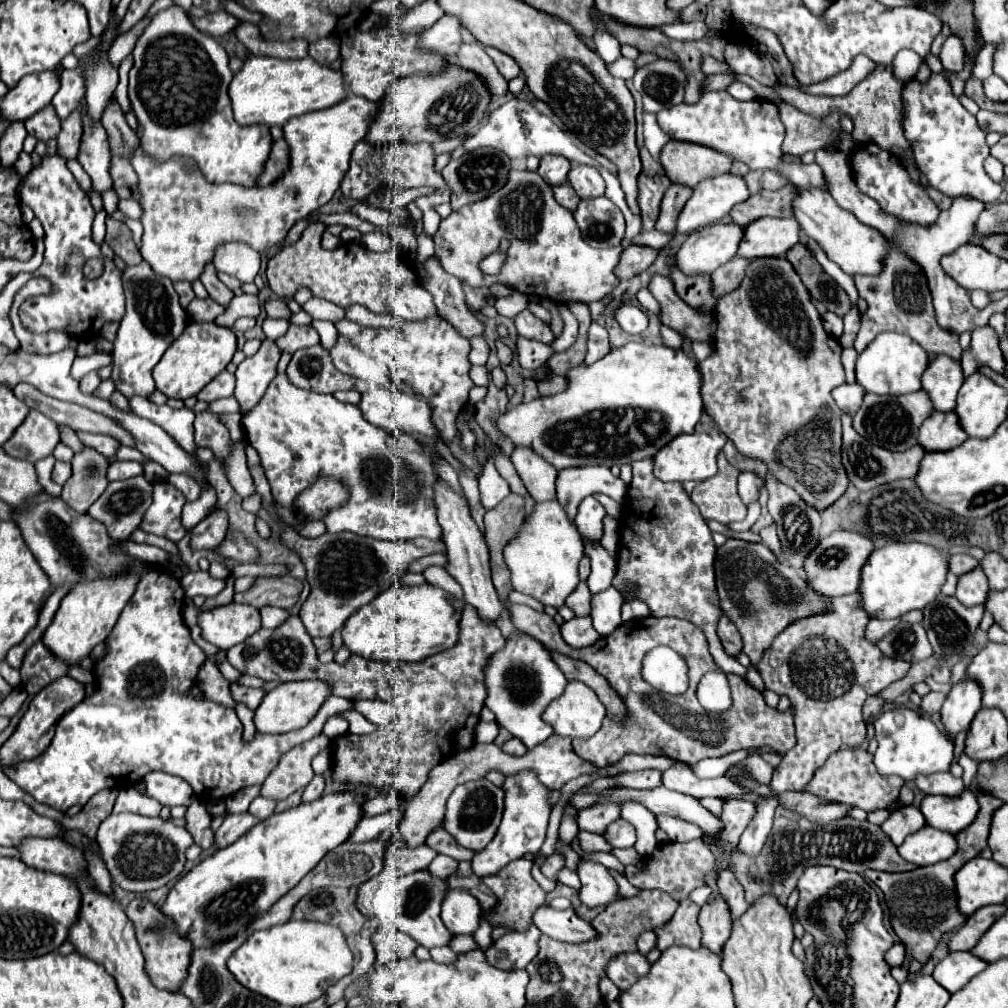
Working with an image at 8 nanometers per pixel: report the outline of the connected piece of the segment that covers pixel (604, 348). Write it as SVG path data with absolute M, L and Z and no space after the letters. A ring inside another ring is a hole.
M590 325L588 331L588 353L584 363L594 363L598 359L602 359L608 351L610 351L610 343L608 343L608 331L600 325Z

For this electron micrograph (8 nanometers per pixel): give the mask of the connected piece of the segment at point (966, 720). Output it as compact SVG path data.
M964 679L952 685L944 705L942 705L942 723L952 733L958 735L966 731L974 715L982 709L982 687L974 679Z

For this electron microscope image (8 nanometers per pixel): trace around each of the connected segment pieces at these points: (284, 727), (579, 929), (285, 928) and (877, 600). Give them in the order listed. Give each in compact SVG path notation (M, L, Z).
M320 679L310 681L292 681L292 683L280 683L272 691L268 691L256 709L254 723L260 733L288 733L294 729L302 729L322 707L326 701L326 695L330 695L330 683Z
M542 905L538 907L538 911L534 911L532 923L540 929L540 933L566 943L582 943L598 935L588 921L580 919L574 913L574 909L556 911L552 907Z
M294 921L252 933L228 959L238 983L280 1005L304 1007L322 997L328 987L352 971L352 951L344 933L318 921Z
M888 543L876 549L862 569L862 603L870 617L894 619L912 609L924 609L946 583L948 555L924 543Z

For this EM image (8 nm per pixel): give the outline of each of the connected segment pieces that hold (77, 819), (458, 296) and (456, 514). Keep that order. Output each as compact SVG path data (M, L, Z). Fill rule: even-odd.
M102 789L82 807L80 813L76 813L74 817L64 817L62 827L76 829L76 831L84 833L86 837L94 839L98 825L112 813L116 797L118 797L116 789Z
M436 257L428 259L424 263L424 269L428 277L422 287L426 287L426 291L430 291L430 295L434 297L440 317L446 319L466 339L482 335L484 325L470 313L462 293L462 283L456 277L448 275Z
M436 479L434 505L436 505L438 523L444 531L444 545L446 545L446 557L448 557L446 571L460 583L464 601L476 609L478 617L482 617L488 623L496 623L500 619L504 607L502 607L498 593L490 579L490 551L486 547L486 539L480 533L474 519L470 517L468 501L462 495L458 495L448 483L444 483L442 479Z

